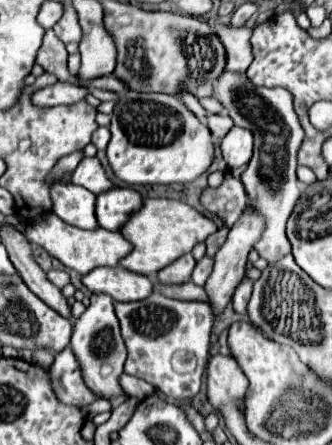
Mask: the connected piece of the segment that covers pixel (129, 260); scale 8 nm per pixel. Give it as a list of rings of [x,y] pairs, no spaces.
[[[144,199],[138,213],[134,213],[120,229],[126,241],[132,243],[132,251],[120,259],[120,265],[128,271],[154,277],[164,265],[170,265],[200,241],[206,241],[208,235],[216,231],[216,223],[206,219],[202,213],[190,205],[174,199]]]

